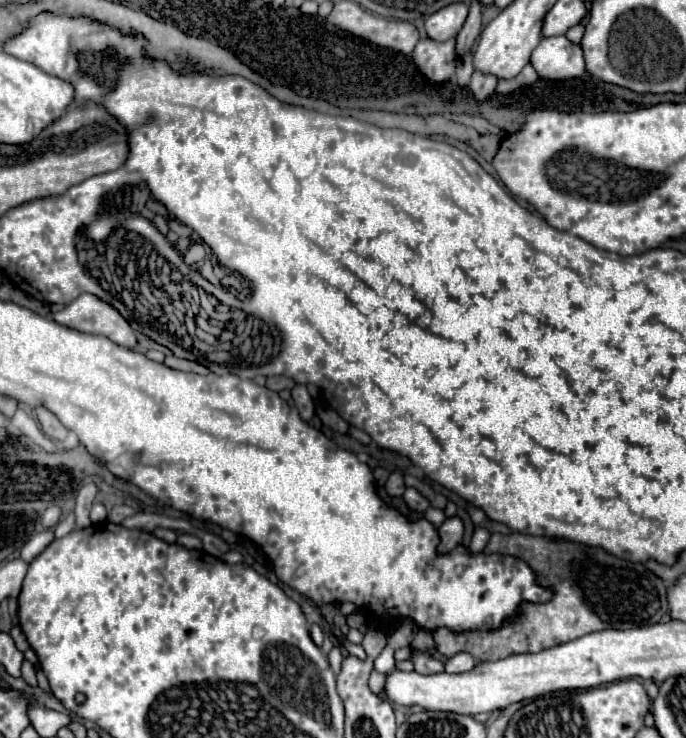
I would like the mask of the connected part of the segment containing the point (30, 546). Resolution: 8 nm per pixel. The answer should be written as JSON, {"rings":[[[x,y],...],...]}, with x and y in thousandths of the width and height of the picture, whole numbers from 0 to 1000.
{"rings":[[[61,720],[58,725],[52,725],[52,728],[47,728],[35,741],[32,741],[32,747],[29,747],[29,757],[38,757],[41,763],[70,738],[76,733],[76,728],[70,730],[67,728],[67,720]]]}

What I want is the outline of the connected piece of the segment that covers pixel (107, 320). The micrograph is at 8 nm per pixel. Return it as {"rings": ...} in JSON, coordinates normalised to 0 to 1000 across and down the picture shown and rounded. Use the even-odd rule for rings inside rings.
{"rings":[[[122,397],[114,405],[108,405],[102,413],[96,413],[90,421],[76,427],[87,440],[114,446],[120,451],[137,451],[137,454],[155,454],[160,462],[178,470],[195,470],[198,457],[190,446],[187,435],[166,421],[163,413],[146,408],[143,402]]]}

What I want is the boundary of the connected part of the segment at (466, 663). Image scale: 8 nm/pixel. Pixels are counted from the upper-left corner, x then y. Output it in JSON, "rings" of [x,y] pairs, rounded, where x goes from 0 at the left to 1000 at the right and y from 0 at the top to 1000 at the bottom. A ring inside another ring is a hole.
{"rings":[[[673,882],[673,885],[665,885],[662,890],[650,893],[647,907],[650,907],[653,912],[676,912],[676,909],[685,909],[691,901],[694,901],[691,890],[688,890],[685,885]]]}

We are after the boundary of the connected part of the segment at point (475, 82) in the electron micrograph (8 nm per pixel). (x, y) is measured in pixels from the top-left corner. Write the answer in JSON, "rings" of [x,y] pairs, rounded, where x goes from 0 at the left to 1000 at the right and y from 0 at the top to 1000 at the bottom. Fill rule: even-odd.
{"rings":[[[691,96],[688,110],[685,110],[685,121],[694,134],[708,134],[711,129],[720,126],[723,112],[726,112],[726,107],[720,102],[706,102],[700,96]]]}

